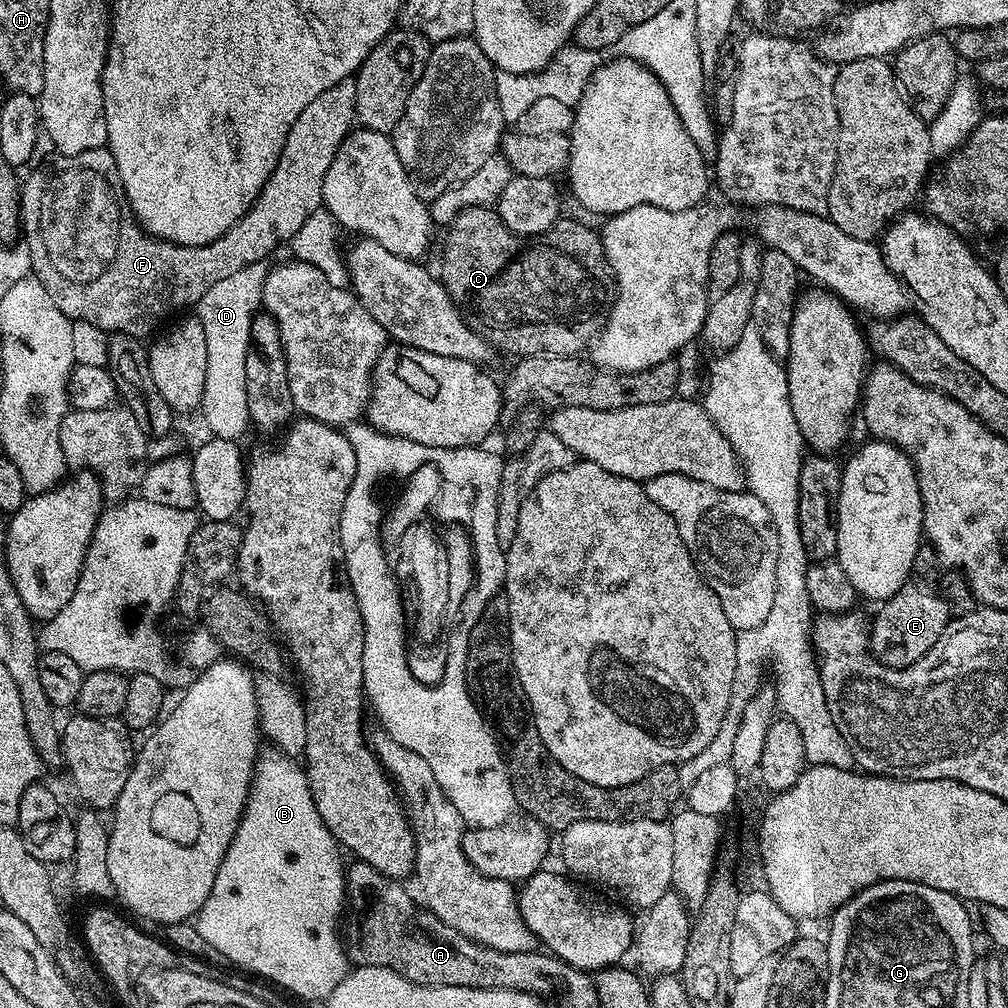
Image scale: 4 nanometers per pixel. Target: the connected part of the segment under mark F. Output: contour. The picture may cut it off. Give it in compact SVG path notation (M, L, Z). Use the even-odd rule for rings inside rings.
M349 78L338 82L334 86L330 86L330 90L322 90L322 94L318 94L318 98L314 98L314 102L310 102L310 106L306 106L306 110L302 110L302 114L298 114L298 118L294 118L294 126L290 126L290 130L286 134L286 146L282 146L282 154L278 158L278 166L274 166L274 174L270 174L270 178L266 182L266 186L262 186L262 190L258 194L258 198L252 204L249 212L245 212L242 219L234 226L230 226L230 230L226 230L226 234L222 234L222 238L218 238L209 244L202 246L182 246L175 244L169 240L159 240L156 236L151 236L148 232L140 227L136 221L136 215L132 213L132 207L128 205L128 199L124 193L122 182L118 178L118 166L114 162L112 153L107 147L95 148L94 150L86 150L86 154L74 154L73 156L53 155L51 158L37 163L33 172L28 177L23 177L22 187L20 190L20 223L22 225L22 240L30 254L30 262L32 263L31 275L38 278L38 282L42 282L42 286L46 286L46 294L50 294L50 298L54 298L54 306L58 306L58 310L62 310L62 314L66 314L69 320L81 320L82 322L90 322L90 326L98 326L102 331L115 334L121 332L127 336L147 337L147 332L159 322L163 316L171 314L175 308L188 308L199 304L202 294L206 294L206 290L210 290L210 286L214 286L214 282L218 282L222 278L235 274L236 271L242 270L251 264L258 264L267 261L268 255L279 246L280 243L291 241L293 236L298 234L298 230L302 230L302 222L306 222L306 218L310 218L310 214L321 211L324 195L322 194L322 182L326 178L326 170L332 165L332 160L336 157L336 152L340 148L340 143L344 141L345 136L353 131L356 119L356 81Z

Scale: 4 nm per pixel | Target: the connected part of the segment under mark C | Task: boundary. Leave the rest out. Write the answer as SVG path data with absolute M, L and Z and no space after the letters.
M470 207L462 209L452 222L447 225L448 237L444 240L444 253L440 256L440 272L438 279L450 294L450 298L456 304L457 310L463 316L466 323L471 326L480 337L488 341L493 349L501 348L509 352L512 358L533 356L534 354L550 354L551 356L575 356L583 353L591 345L592 341L600 335L600 330L608 321L608 312L616 301L616 282L612 279L612 272L608 268L608 262L604 259L604 247L600 241L599 231L594 227L587 228L580 220L567 220L561 218L550 229L537 236L519 236L514 234L502 222L502 218L496 213L495 207Z

